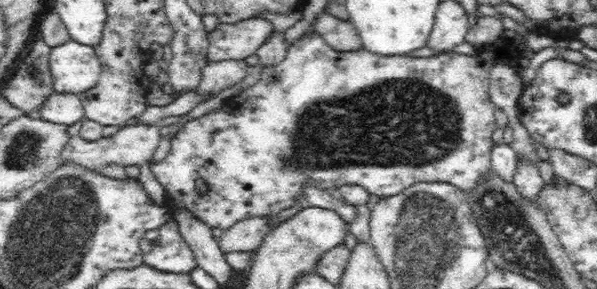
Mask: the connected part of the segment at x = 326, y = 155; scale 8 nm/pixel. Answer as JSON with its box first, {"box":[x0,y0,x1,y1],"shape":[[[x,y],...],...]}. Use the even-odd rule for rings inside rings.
{"box":[151,31,521,230],"shape":[[[311,31],[302,38],[296,39],[288,47],[282,62],[272,67],[264,67],[258,82],[252,87],[242,90],[239,95],[232,97],[219,109],[181,124],[182,127],[170,140],[170,151],[164,160],[154,163],[151,170],[163,186],[165,194],[169,196],[171,210],[188,209],[194,217],[209,227],[222,228],[222,230],[248,217],[272,217],[286,208],[292,208],[298,200],[305,204],[303,190],[308,185],[329,192],[342,185],[360,185],[370,194],[384,198],[400,194],[414,183],[445,182],[452,183],[468,194],[491,174],[491,151],[494,146],[492,133],[497,125],[494,119],[496,107],[489,96],[490,69],[494,66],[495,58],[510,60],[521,58],[521,56],[518,45],[507,35],[497,44],[476,48],[472,55],[446,52],[430,57],[414,57],[412,55],[379,55],[364,48],[355,51],[337,51],[322,36]],[[199,180],[206,182],[204,192],[198,188]]]}

